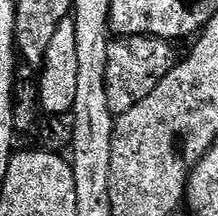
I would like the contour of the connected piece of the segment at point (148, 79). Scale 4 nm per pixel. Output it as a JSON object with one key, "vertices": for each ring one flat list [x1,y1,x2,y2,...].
{"vertices":[[139,34,129,38,112,40,109,44,109,60,106,68,109,108,119,116,130,112,134,104,142,104,165,76,172,71,178,61,178,54,172,51,173,43,166,38,151,38,149,34]]}

